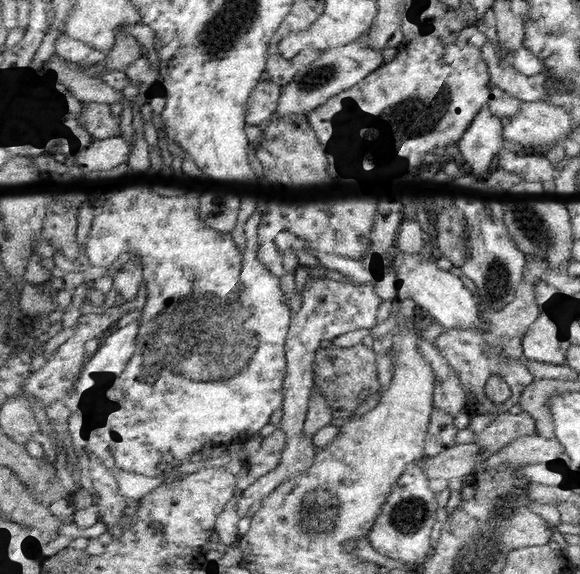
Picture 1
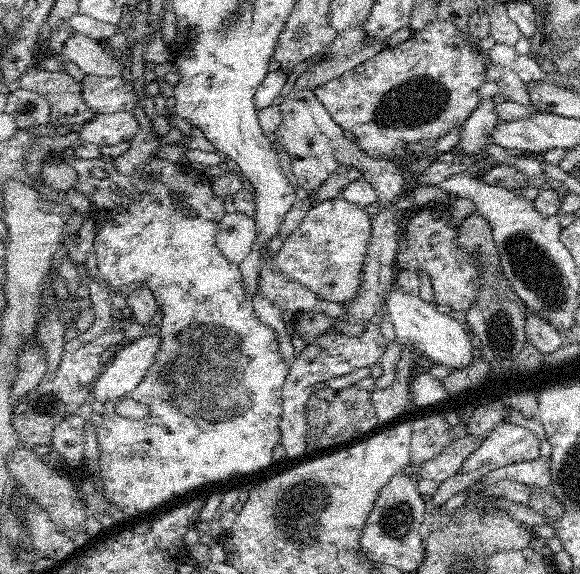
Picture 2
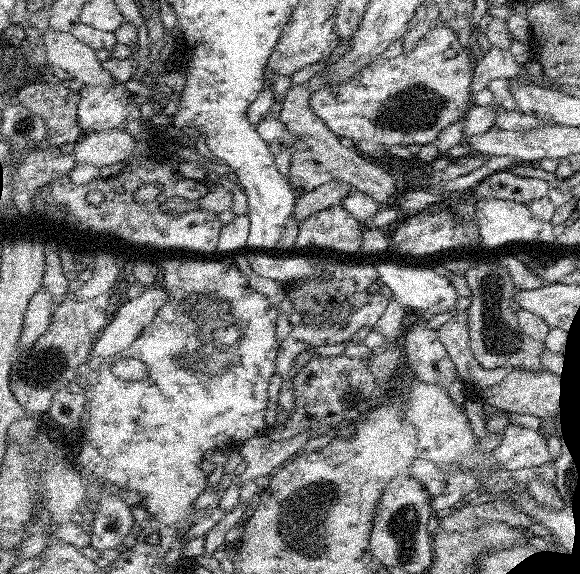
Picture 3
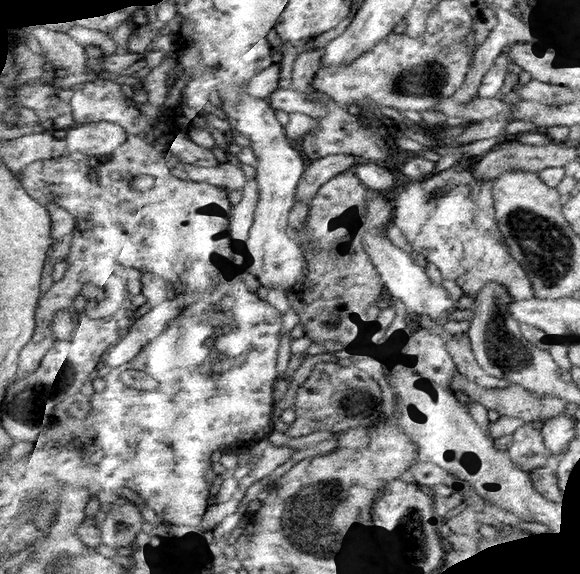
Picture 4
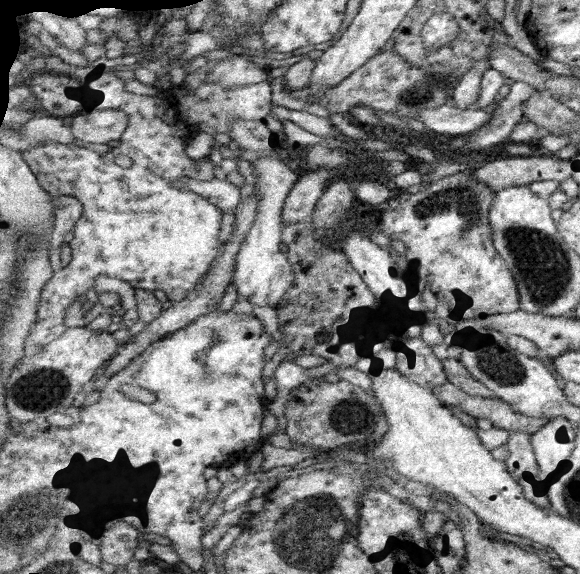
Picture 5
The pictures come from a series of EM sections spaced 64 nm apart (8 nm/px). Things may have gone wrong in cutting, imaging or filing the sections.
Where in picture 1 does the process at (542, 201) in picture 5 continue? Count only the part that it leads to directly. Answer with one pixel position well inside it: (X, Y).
(535, 216)

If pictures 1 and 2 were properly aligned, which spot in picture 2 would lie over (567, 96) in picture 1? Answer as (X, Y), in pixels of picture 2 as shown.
(564, 103)

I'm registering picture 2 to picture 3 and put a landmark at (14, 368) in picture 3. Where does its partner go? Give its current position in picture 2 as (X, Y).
(16, 402)

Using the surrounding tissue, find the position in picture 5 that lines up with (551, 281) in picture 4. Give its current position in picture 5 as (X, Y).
(544, 294)

